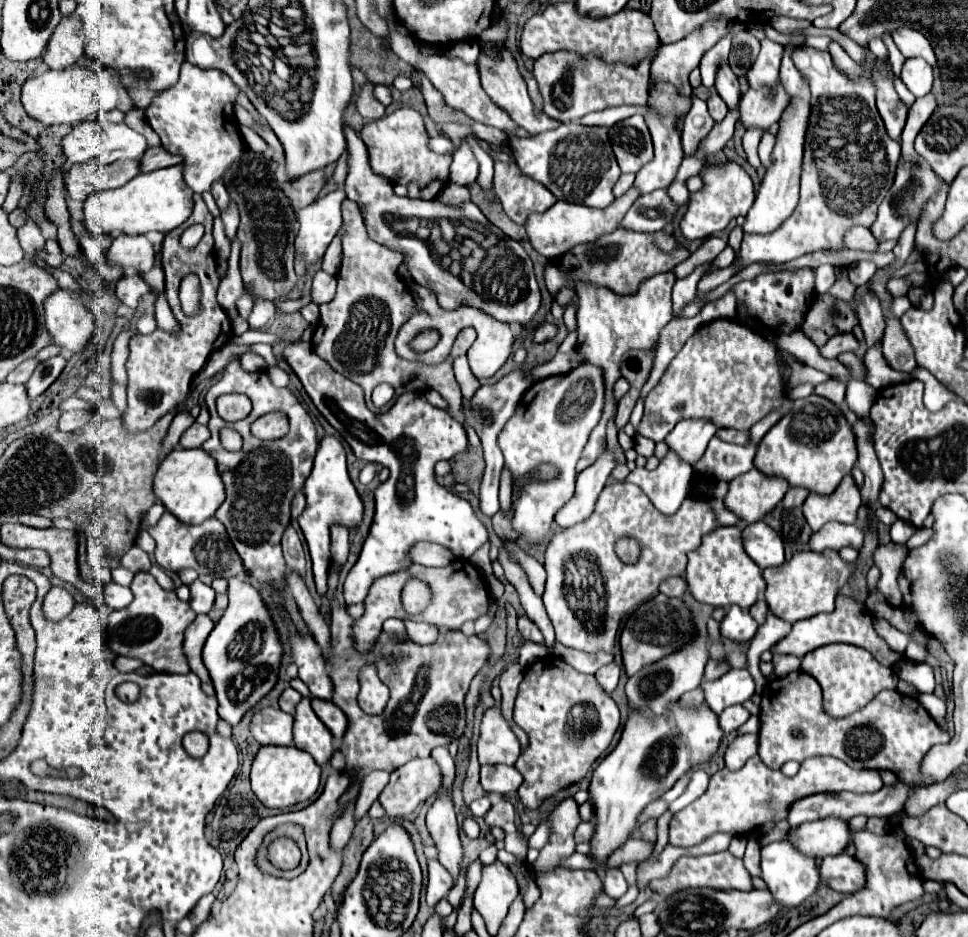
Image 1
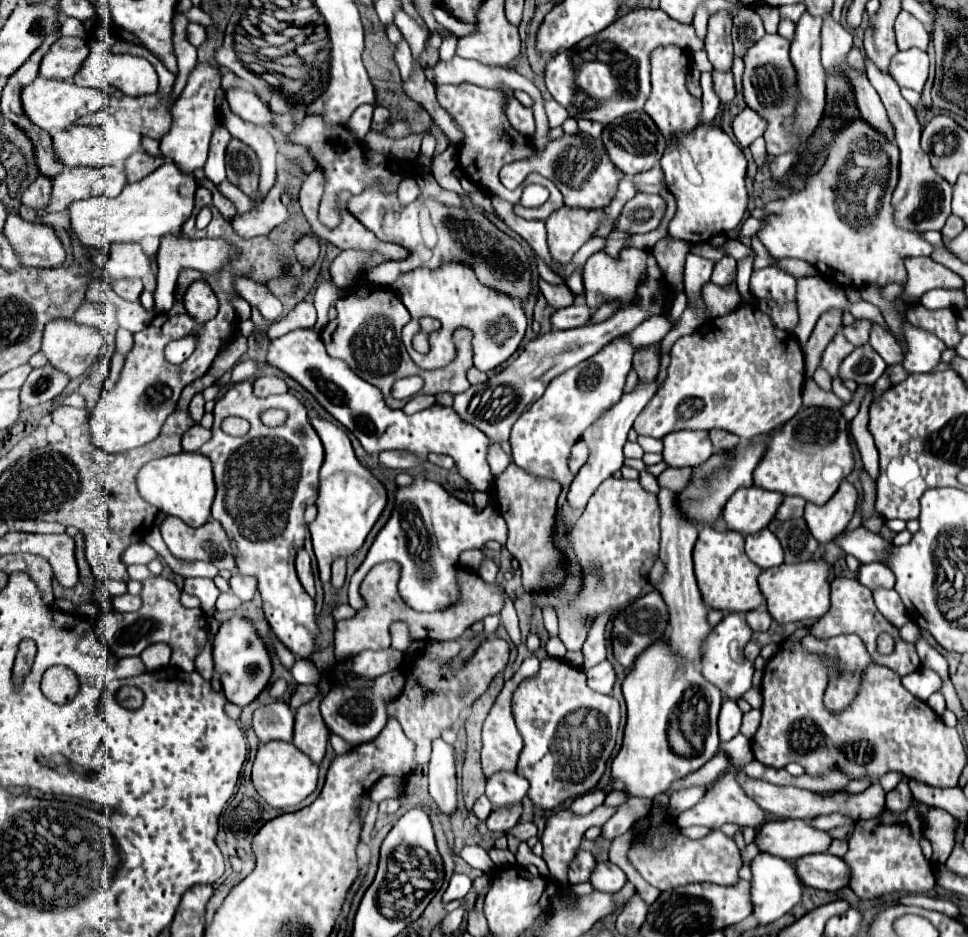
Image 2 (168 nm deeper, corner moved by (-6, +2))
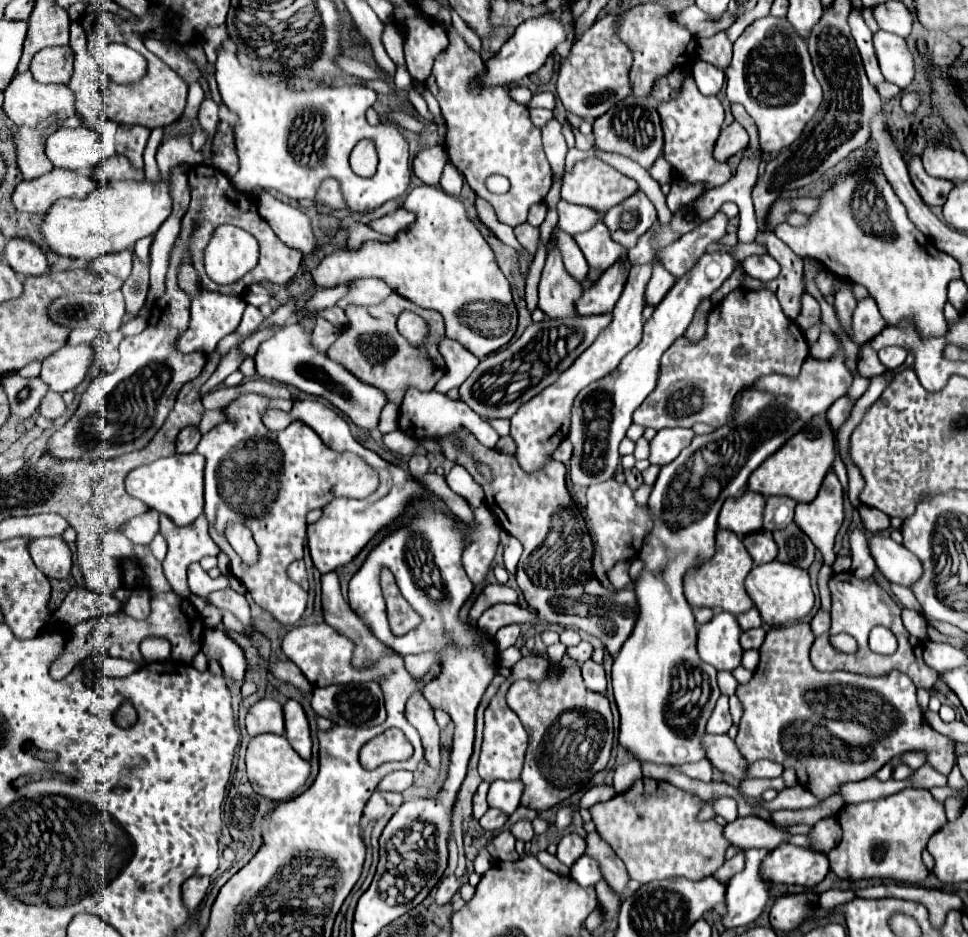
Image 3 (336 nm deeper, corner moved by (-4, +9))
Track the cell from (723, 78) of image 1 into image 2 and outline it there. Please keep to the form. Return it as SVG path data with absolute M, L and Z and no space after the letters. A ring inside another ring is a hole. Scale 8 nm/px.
M718 10L710 14L708 32L706 32L706 52L714 68L730 70L732 68L732 38L730 38L732 18L728 10Z

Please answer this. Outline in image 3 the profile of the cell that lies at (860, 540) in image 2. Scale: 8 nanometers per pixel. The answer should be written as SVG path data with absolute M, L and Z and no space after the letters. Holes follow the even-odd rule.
M882 533L870 535L868 549L880 573L888 581L910 587L922 575L922 565L916 559L916 555L912 555L904 545L892 541L888 535Z

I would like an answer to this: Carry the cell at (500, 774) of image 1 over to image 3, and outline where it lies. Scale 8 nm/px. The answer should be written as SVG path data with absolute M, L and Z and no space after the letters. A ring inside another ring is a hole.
M498 779L498 781L490 783L488 805L512 815L518 809L518 805L520 805L522 791L524 791L524 783L520 779L514 779L514 781Z

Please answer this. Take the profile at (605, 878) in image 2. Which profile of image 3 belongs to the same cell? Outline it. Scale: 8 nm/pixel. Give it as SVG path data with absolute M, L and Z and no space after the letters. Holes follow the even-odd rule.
M582 855L582 859L578 859L572 869L570 869L570 875L576 883L580 883L582 887L590 887L590 885L596 885L598 881L602 881L602 869L600 865L596 863L596 859L592 859L590 855Z

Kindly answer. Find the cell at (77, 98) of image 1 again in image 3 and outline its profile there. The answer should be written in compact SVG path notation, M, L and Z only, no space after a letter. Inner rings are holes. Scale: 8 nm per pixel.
M30 71L20 73L12 79L12 83L4 91L4 111L8 119L18 125L14 131L14 141L18 149L18 167L24 175L24 181L38 179L40 175L46 175L52 171L52 163L48 163L44 143L50 133L54 133L60 123L76 113L76 95L70 89L70 85L42 85L38 83Z

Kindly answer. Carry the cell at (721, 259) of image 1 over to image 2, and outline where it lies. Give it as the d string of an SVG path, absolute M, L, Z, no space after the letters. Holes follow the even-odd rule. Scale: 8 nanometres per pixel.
M724 256L716 264L716 268L712 272L712 282L716 286L730 286L730 284L734 284L736 282L736 260L730 258L730 256Z

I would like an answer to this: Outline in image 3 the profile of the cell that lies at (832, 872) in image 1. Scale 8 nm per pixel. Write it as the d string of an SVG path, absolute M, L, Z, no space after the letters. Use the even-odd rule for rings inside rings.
M780 845L770 851L762 863L762 873L772 883L786 885L802 885L814 887L818 885L830 871L828 857L820 851L796 847L796 845Z

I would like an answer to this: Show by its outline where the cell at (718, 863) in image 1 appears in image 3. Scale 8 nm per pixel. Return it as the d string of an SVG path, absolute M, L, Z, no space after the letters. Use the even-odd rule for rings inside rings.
M644 777L626 793L592 805L590 815L600 837L626 863L630 879L640 883L668 877L698 881L714 875L722 867L724 853L730 847L728 839L724 839L724 827L714 819L704 823L696 819L700 803L702 801L696 795L678 789L668 781Z

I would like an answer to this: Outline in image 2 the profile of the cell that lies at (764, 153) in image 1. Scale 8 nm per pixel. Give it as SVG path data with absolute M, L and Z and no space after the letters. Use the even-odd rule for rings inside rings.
M764 34L756 44L752 44L744 54L744 76L742 94L748 108L752 108L766 122L766 148L770 156L780 156L798 148L798 136L784 128L784 120L796 112L798 106L798 80L796 70L790 60L790 42L780 34Z

